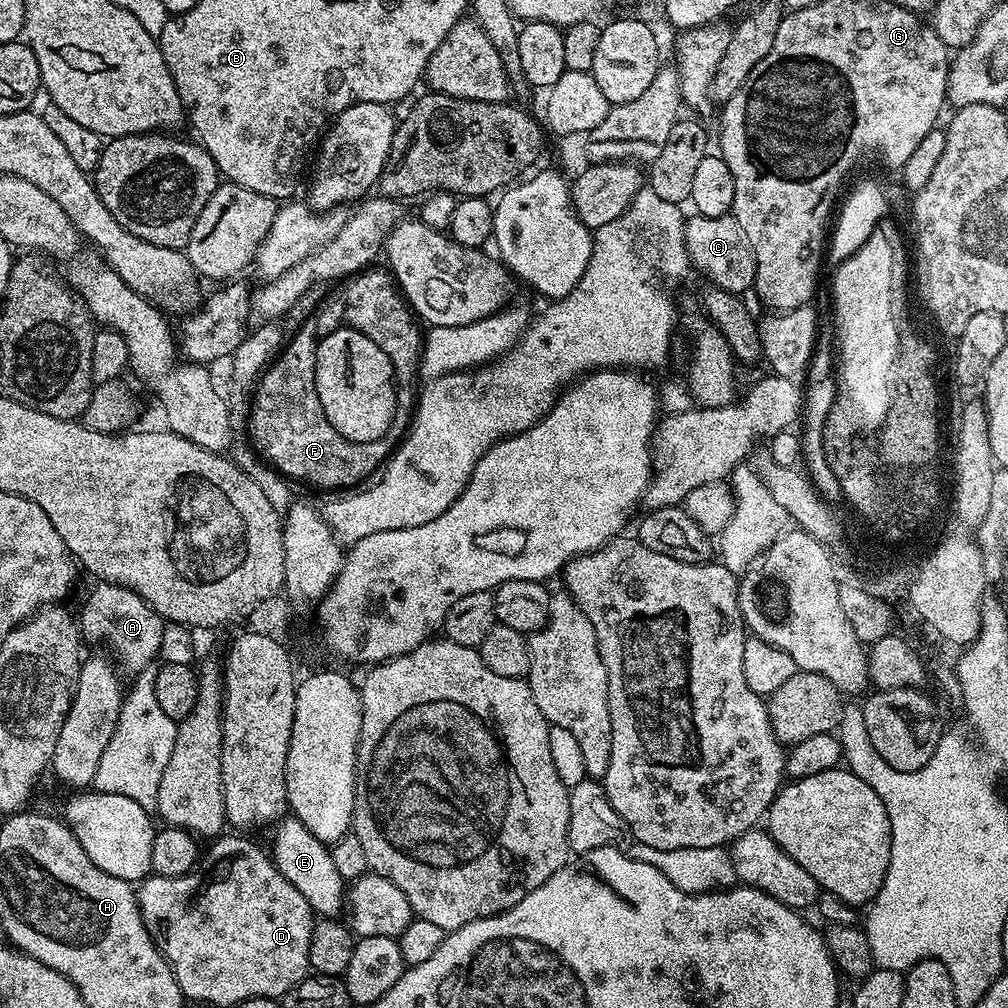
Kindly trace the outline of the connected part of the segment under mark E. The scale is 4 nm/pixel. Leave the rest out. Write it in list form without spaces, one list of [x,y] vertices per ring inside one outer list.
[[[293,816],[285,817],[275,825],[270,855],[276,869],[310,902],[313,913],[320,918],[336,918],[346,908],[346,882],[338,870],[334,870],[331,849],[307,830],[302,822]]]

